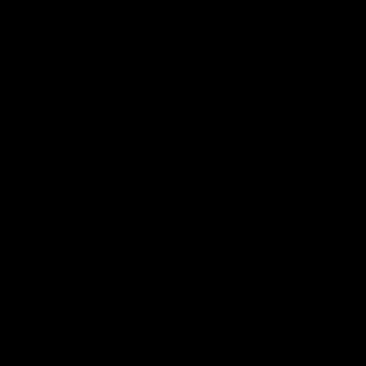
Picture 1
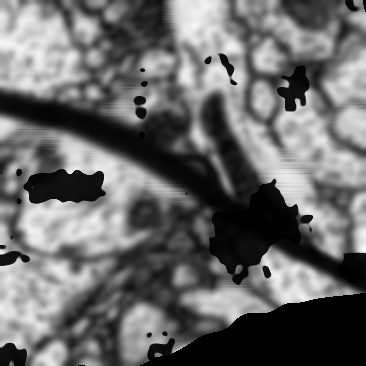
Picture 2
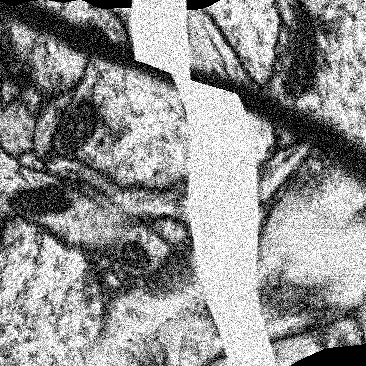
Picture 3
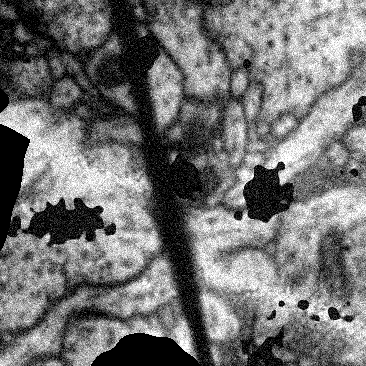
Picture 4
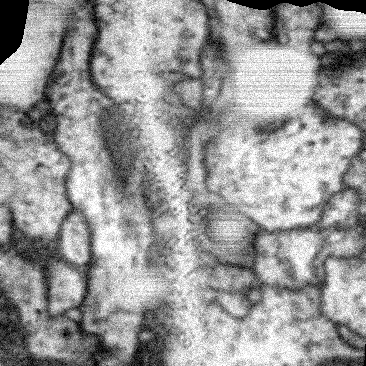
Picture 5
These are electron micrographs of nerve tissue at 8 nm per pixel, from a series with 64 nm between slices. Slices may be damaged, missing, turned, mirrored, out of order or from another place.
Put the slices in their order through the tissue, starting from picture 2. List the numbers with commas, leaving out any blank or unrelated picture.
2, 5, 4, 3

